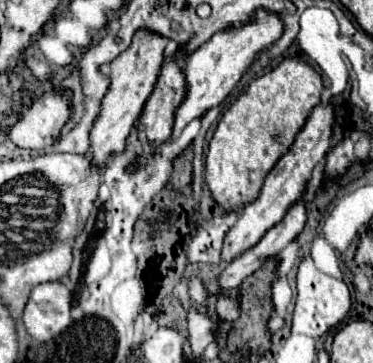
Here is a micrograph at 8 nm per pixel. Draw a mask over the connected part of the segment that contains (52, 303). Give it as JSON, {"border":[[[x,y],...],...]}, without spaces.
{"border":[[[42,283],[30,291],[30,299],[22,311],[22,323],[28,335],[40,343],[58,337],[70,323],[70,291],[58,283]]]}

